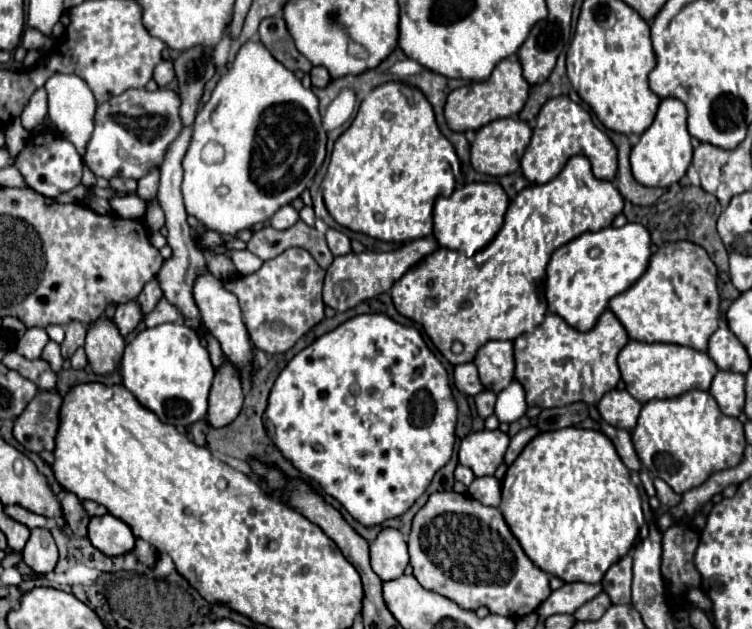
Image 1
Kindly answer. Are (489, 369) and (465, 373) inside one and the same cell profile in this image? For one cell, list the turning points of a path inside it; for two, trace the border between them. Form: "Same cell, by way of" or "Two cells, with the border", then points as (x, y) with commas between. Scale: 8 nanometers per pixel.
Two cells, with the border (473, 362), (476, 365), (476, 368), (478, 369), (480, 382), (482, 383), (482, 386), (484, 386), (485, 389)

